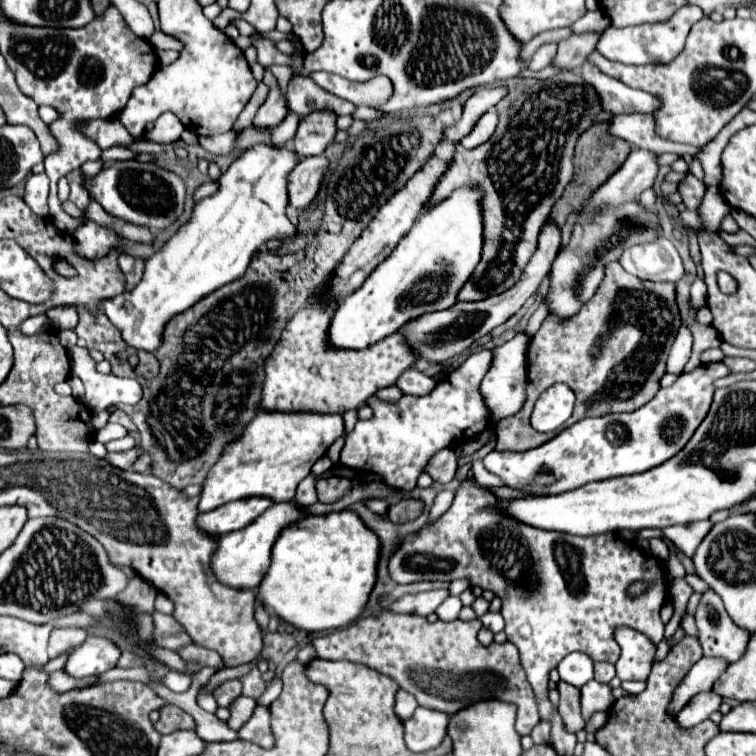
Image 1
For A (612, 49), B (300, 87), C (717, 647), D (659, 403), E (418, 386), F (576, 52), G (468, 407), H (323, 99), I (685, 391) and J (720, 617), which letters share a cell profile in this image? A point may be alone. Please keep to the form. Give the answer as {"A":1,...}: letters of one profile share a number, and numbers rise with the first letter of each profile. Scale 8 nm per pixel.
{"A":1,"B":2,"C":3,"D":4,"E":5,"F":6,"G":7,"H":2,"I":4,"J":3}

